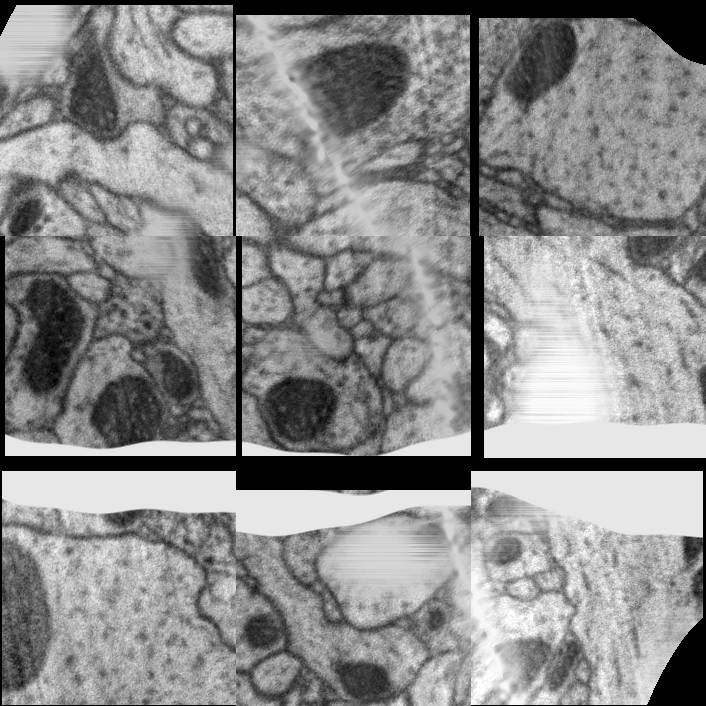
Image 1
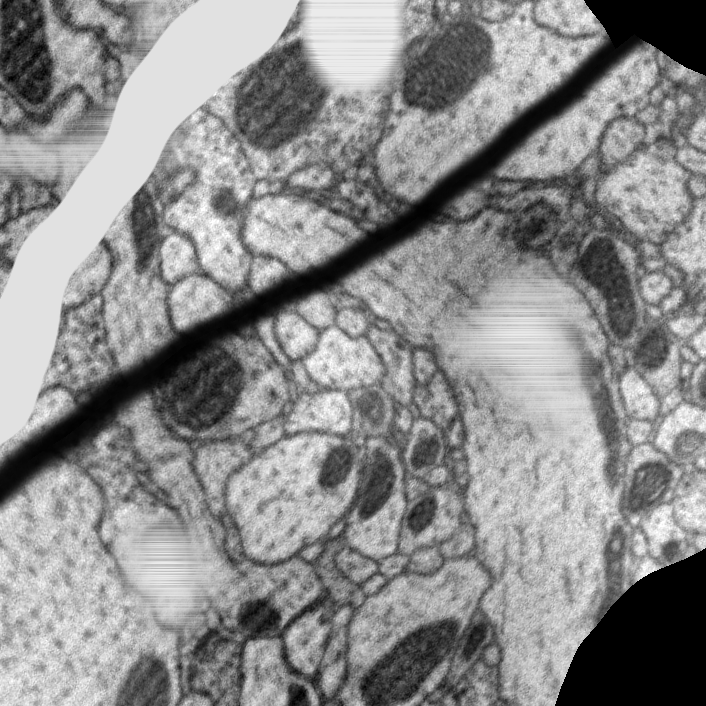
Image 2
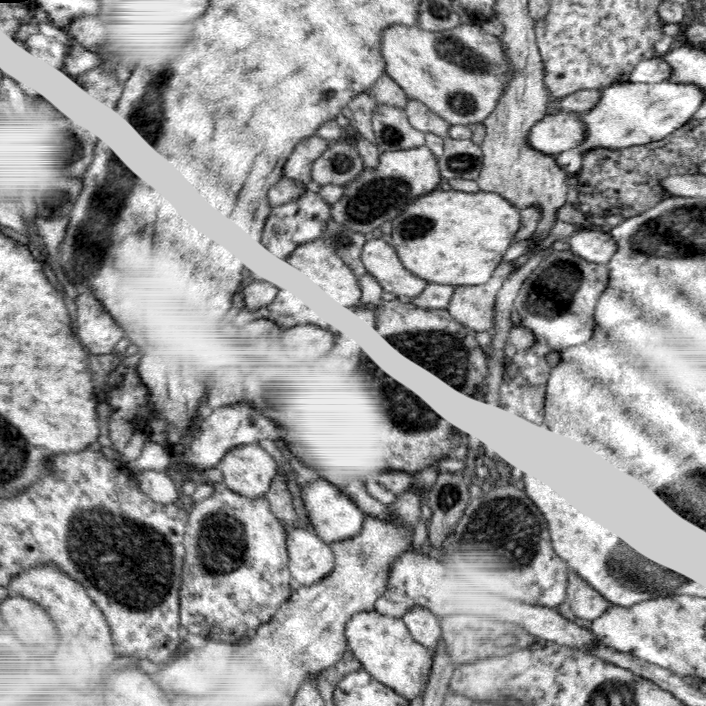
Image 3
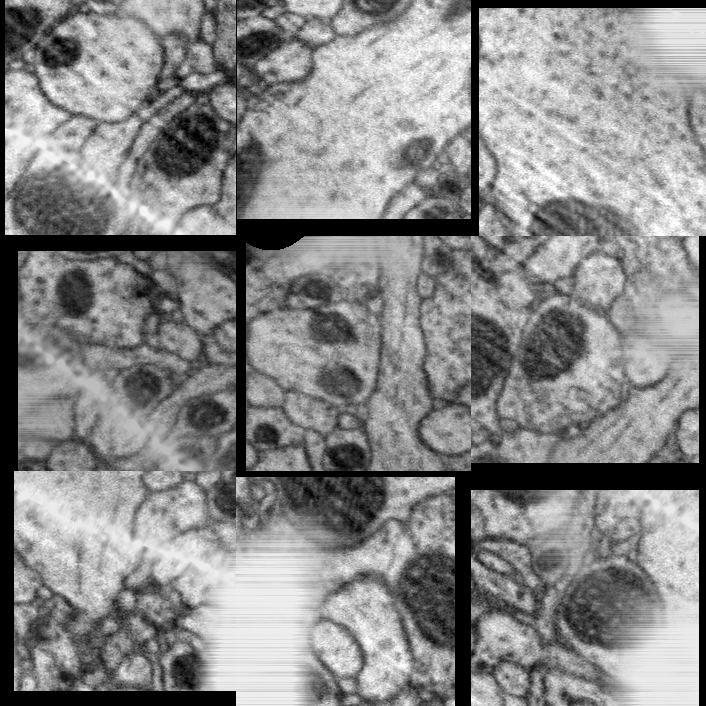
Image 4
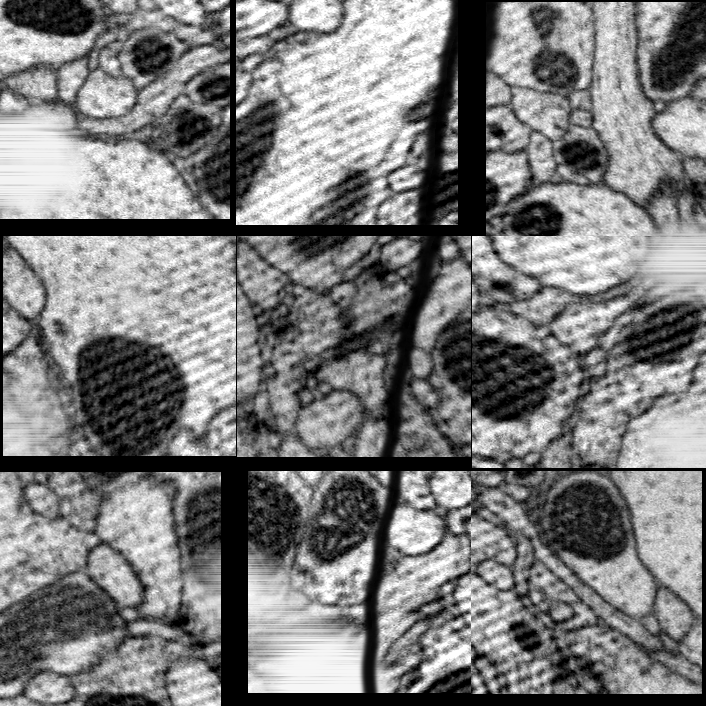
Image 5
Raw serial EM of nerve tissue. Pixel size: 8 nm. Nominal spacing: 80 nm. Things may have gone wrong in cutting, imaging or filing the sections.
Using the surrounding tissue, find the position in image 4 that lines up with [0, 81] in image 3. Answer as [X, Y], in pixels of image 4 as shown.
[149, 344]

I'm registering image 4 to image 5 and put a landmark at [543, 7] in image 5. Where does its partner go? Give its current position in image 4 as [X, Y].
[323, 317]

